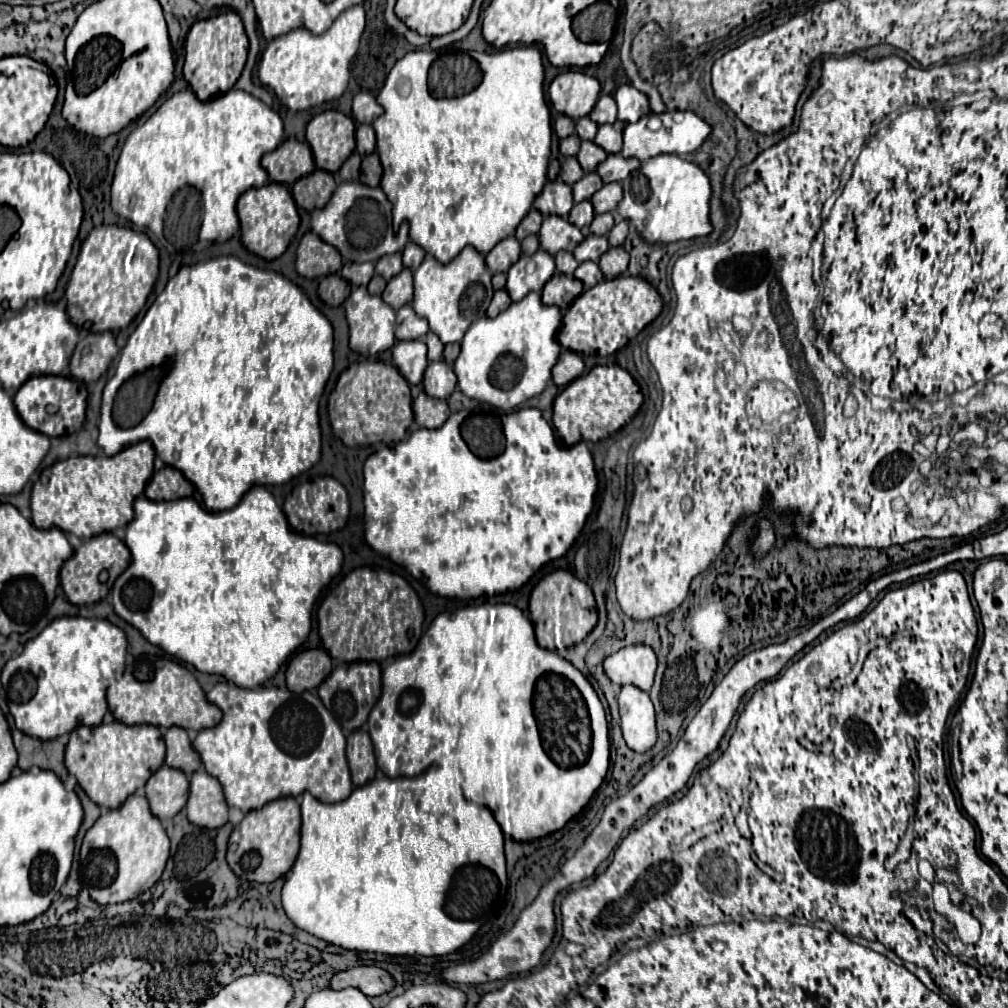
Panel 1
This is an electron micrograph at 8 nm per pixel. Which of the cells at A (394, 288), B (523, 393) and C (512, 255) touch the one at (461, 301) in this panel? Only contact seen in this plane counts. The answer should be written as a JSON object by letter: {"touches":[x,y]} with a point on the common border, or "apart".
{"A":{"touches":[413,287]},"B":{"touches":[470,326]},"C":{"touches":[487,265]}}

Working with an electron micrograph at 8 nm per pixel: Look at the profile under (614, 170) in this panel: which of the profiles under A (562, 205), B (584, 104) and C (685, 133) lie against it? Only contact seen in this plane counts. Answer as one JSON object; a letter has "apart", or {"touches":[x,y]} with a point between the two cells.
{"A":"apart","B":"apart","C":{"touches":[630,157]}}

